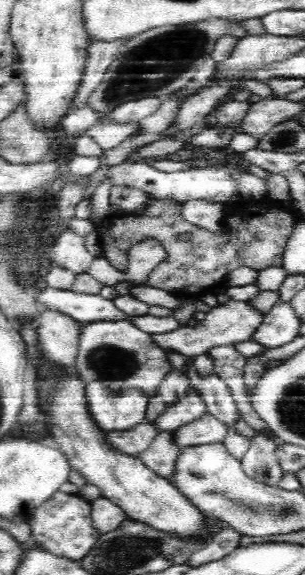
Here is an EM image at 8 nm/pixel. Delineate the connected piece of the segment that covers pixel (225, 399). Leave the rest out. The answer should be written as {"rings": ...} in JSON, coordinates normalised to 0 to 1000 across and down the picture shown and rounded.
{"rings":[[[633,619],[600,621],[613,621],[613,654],[620,656],[623,670],[672,696],[682,718],[718,725],[718,730],[764,744],[784,717],[770,692],[764,692],[741,661],[725,657],[705,645],[659,647],[646,640]]]}

